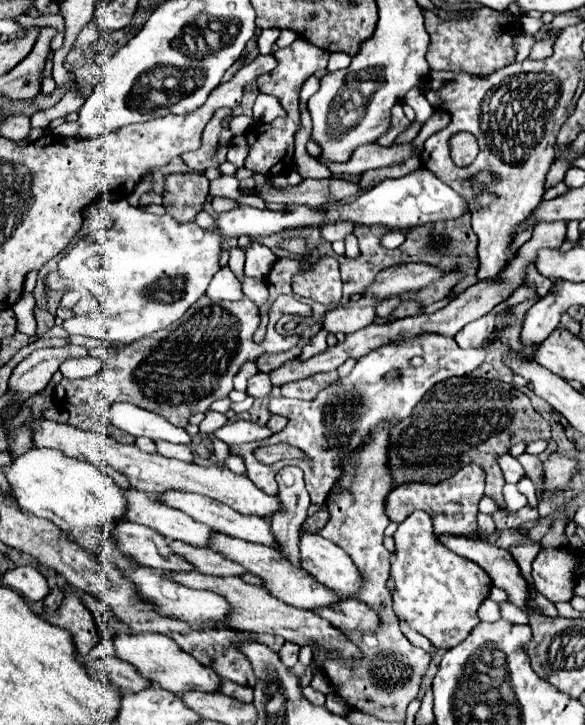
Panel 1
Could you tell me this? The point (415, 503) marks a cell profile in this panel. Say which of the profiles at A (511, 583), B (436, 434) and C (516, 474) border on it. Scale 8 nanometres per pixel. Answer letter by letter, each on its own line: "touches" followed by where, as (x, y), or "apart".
A: touches (457, 535)
B: touches (449, 477)
C: apart

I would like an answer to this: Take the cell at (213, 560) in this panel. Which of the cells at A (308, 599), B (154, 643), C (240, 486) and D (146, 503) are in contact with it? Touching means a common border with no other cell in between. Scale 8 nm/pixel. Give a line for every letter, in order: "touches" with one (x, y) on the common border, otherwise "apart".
A: touches (232, 559)
B: apart
C: apart
D: touches (189, 544)

